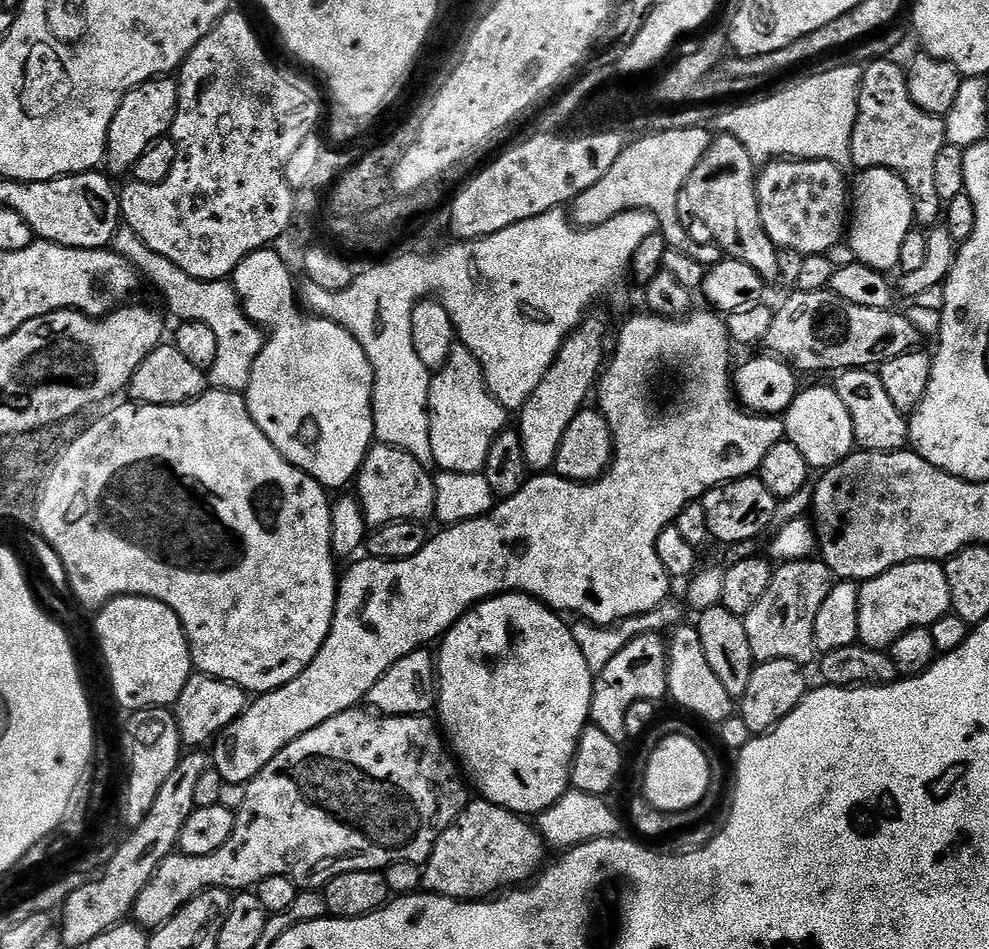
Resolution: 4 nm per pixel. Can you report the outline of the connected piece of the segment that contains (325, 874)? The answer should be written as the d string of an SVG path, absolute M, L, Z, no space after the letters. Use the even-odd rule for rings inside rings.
M360 706L351 708L348 712L343 712L326 722L322 722L322 726L302 734L302 738L290 742L290 746L283 748L253 780L248 781L246 798L243 800L242 806L235 809L236 825L230 838L226 838L226 846L214 850L214 854L206 854L205 856L186 856L183 854L167 856L150 878L148 885L138 894L131 915L134 917L135 923L139 924L141 928L155 930L162 927L170 918L174 918L178 909L186 906L186 902L193 900L205 888L248 890L262 878L285 876L296 883L297 889L320 890L338 874L346 874L350 870L383 870L394 862L414 862L423 865L430 858L438 838L459 818L469 803L470 795L468 796L467 790L464 789L464 784L466 785L465 777L462 775L461 769L454 763L453 753L438 727L437 721L431 715L381 716Z

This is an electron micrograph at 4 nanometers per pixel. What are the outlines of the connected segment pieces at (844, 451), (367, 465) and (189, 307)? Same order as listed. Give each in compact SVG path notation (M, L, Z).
M835 387L807 388L797 392L794 402L783 413L784 434L791 444L798 446L809 469L832 468L856 448L854 422L850 422L850 413L846 411L842 398L838 398Z
M382 443L369 448L354 481L354 492L364 511L365 522L377 529L399 520L427 521L427 516L431 517L436 510L436 481L428 471L418 458L401 448Z
M126 226L117 232L114 241L114 251L122 254L136 267L137 273L144 276L164 295L168 308L174 315L180 316L181 321L201 320L214 330L218 337L218 358L214 358L214 366L207 369L208 383L213 389L222 392L247 393L248 374L252 371L258 354L264 349L265 333L261 325L258 325L249 316L244 314L244 306L236 289L228 280L199 280L190 278L170 258L162 258L162 254L156 254Z

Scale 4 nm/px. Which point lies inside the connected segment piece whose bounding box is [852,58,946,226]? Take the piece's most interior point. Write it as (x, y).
(892, 132)

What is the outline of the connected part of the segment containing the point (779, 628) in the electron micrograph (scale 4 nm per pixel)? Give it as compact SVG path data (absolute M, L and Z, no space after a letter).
M819 558L789 560L773 571L770 590L758 601L758 606L743 617L746 635L750 638L753 661L792 660L795 664L808 666L817 659L814 642L814 621L818 609L826 602L834 583L832 572Z

